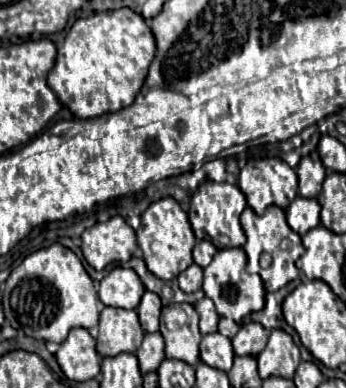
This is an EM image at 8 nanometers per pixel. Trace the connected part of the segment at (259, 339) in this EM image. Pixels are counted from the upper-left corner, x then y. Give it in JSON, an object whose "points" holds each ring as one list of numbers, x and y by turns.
{"points":[[247,321,241,325,239,333,233,337,233,351,239,357,243,355,257,357,265,349,267,339,269,339,269,333,267,329,263,329,263,325]]}

